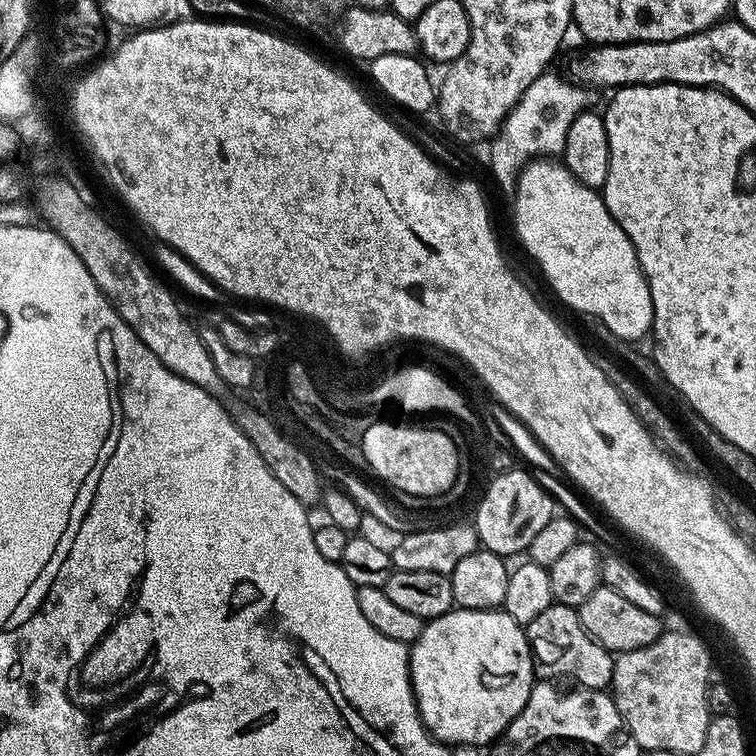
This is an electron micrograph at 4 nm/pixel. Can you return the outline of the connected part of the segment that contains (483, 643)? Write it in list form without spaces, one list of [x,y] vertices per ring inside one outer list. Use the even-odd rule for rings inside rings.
[[[453,607],[452,611],[442,614],[438,618],[425,623],[422,634],[410,646],[408,653],[408,673],[412,679],[412,689],[416,695],[416,705],[420,711],[422,722],[427,726],[428,732],[435,740],[449,746],[475,745],[488,746],[497,741],[508,726],[517,718],[519,712],[530,698],[530,690],[537,683],[538,677],[532,666],[532,651],[528,645],[528,633],[525,625],[519,624],[510,614],[503,610],[466,610],[465,608]]]

